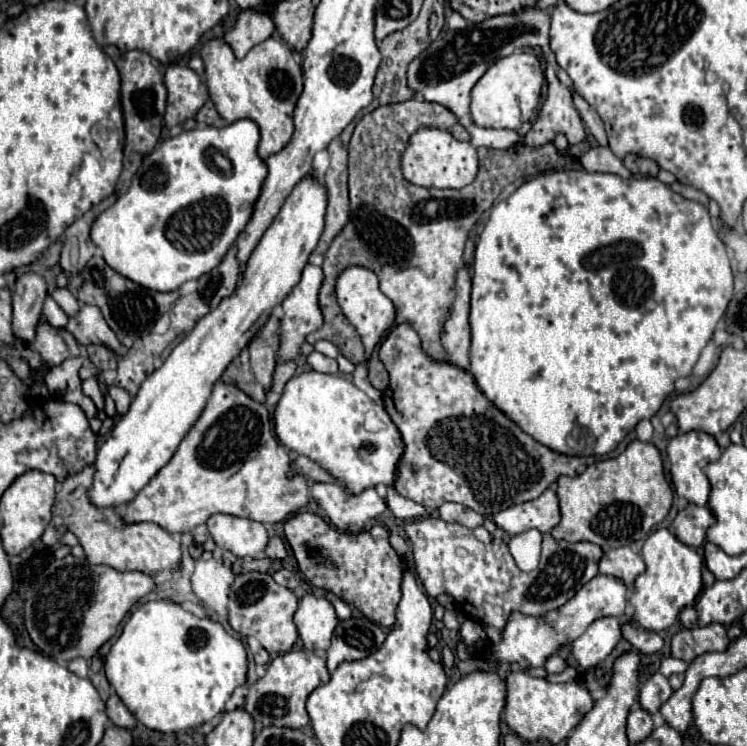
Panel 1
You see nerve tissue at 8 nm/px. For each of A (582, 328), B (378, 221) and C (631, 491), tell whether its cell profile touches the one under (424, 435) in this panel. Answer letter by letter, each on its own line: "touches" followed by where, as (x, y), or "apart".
A: touches (516, 423)
B: touches (421, 343)
C: touches (570, 475)

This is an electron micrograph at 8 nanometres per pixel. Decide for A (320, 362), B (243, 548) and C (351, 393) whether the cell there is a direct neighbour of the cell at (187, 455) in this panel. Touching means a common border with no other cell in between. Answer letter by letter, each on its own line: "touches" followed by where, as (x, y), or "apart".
A: apart
B: touches (237, 515)
C: touches (278, 439)

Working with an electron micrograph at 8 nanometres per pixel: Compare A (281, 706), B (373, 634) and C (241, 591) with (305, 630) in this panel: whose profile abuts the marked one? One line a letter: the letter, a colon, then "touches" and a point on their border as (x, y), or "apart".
A: touches (311, 651)
B: touches (332, 636)
C: touches (294, 622)

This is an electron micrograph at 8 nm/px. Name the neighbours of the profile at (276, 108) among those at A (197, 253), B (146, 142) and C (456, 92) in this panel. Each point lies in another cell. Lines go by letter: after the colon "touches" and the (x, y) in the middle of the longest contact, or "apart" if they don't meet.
A: touches (258, 131)
B: apart
C: apart

